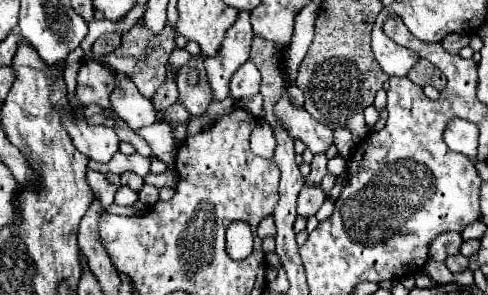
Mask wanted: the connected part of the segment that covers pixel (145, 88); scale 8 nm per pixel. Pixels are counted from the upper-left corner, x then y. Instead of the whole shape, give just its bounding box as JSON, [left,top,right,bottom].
[106,18,176,98]

